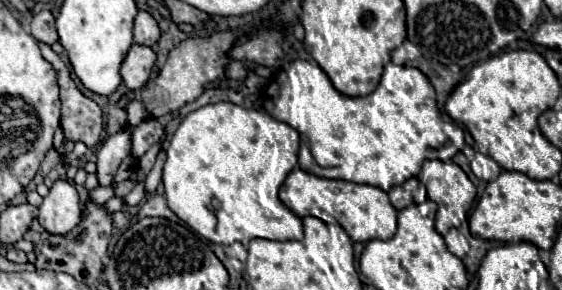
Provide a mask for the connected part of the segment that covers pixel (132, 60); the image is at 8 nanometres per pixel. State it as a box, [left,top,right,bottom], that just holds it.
[121,45,157,89]

